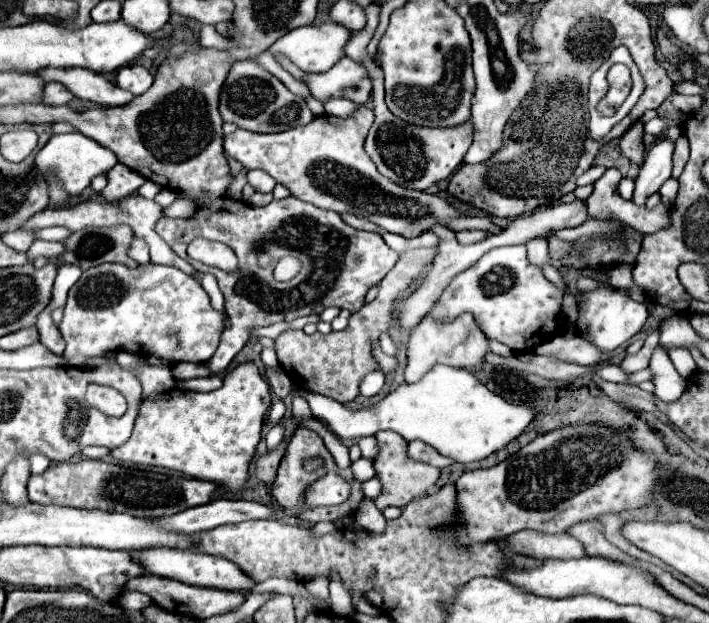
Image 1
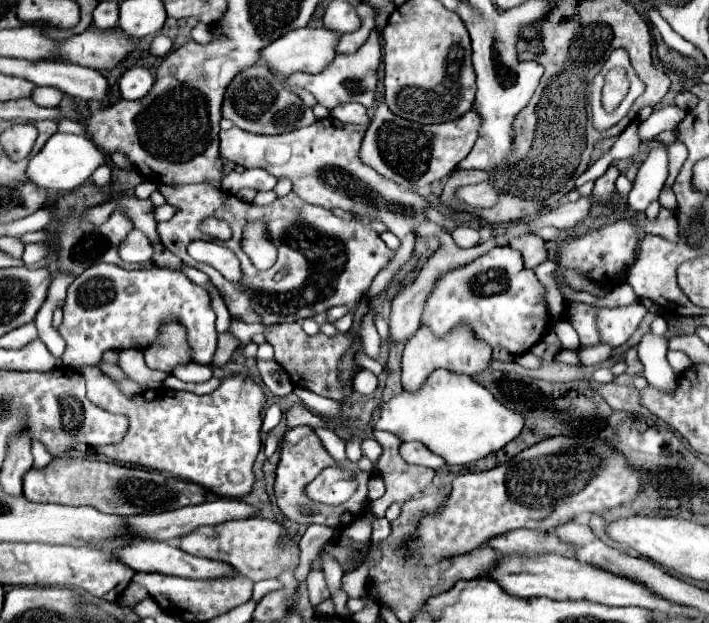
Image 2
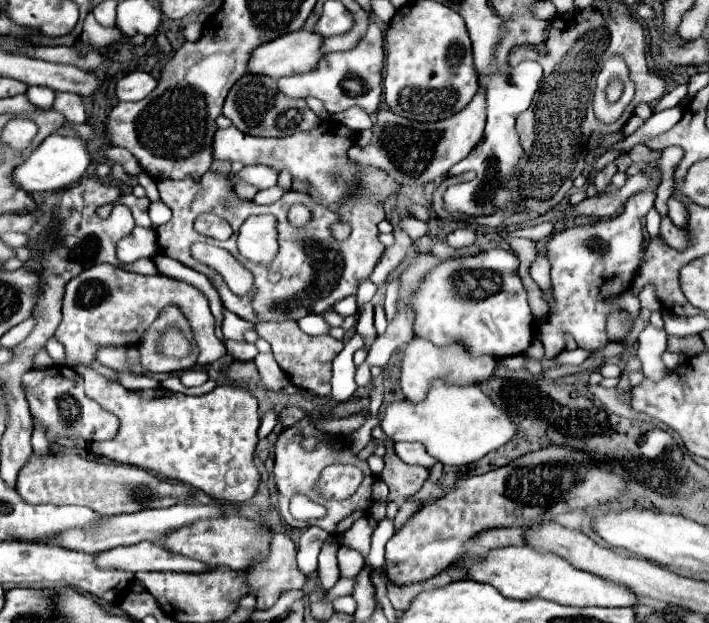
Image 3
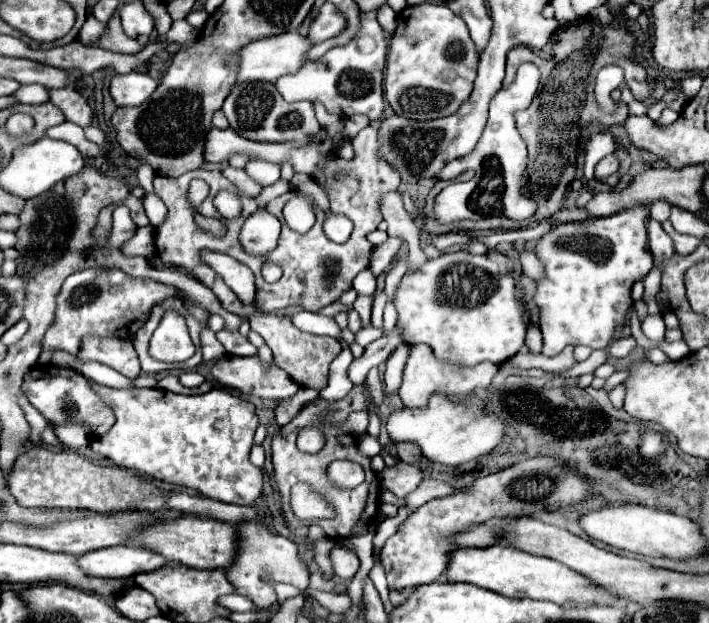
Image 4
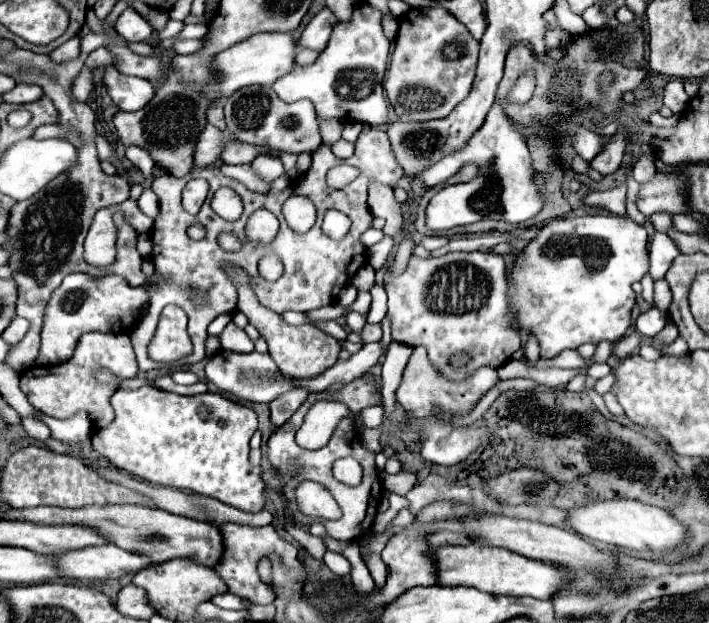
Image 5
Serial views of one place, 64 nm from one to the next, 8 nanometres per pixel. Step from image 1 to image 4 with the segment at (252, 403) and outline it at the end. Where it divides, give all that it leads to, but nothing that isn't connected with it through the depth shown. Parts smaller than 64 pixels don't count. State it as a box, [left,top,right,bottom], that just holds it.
[90,382,262,506]

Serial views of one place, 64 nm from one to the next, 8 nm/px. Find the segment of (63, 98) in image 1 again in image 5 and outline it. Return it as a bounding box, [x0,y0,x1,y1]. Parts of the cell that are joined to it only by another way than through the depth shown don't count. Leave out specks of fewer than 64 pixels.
[2,84,44,104]

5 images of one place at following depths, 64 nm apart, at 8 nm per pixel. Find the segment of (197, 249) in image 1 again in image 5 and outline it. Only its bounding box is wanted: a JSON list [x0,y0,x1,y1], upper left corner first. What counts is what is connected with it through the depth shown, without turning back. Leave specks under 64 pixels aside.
[222,264,340,380]

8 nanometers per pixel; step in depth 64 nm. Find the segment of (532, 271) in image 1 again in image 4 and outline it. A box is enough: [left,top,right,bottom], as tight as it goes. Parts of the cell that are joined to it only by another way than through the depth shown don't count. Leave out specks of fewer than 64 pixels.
[394,250,526,366]

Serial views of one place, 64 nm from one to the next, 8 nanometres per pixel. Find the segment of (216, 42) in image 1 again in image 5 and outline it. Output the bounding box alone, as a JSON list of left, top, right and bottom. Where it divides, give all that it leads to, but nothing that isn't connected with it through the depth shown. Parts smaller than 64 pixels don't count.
[158,20,184,39]

